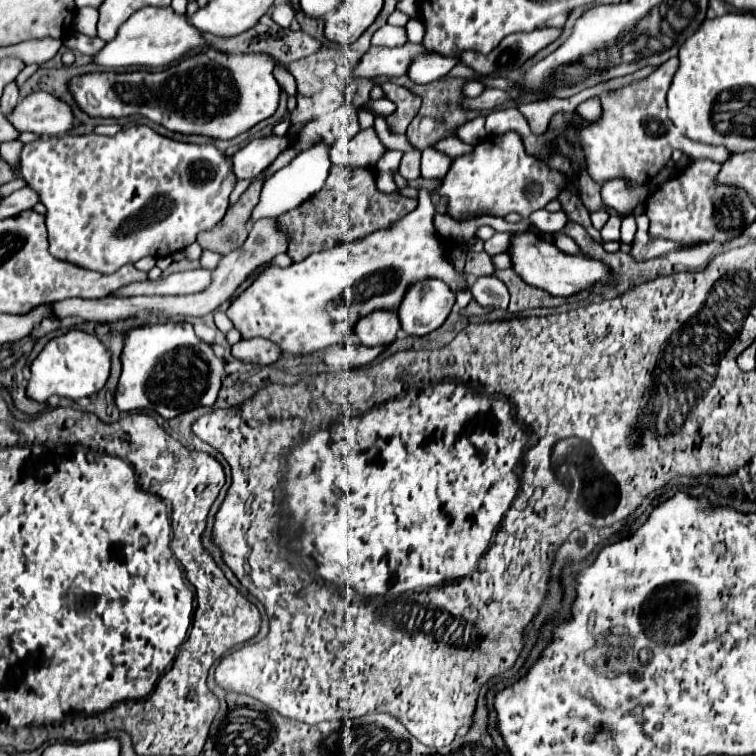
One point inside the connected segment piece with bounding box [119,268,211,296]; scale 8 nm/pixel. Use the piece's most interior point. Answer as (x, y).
(182, 283)

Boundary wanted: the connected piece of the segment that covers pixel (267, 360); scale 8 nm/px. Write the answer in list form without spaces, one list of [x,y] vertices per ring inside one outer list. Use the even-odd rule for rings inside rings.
[[[251,338],[241,340],[233,346],[233,356],[243,362],[255,362],[255,364],[275,364],[283,354],[277,344],[265,340],[265,338]]]

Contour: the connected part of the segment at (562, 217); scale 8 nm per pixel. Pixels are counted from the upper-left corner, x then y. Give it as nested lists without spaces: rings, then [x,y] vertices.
[[[545,209],[538,210],[531,214],[529,220],[538,230],[548,234],[560,231],[568,222],[568,218],[562,210],[550,213]]]

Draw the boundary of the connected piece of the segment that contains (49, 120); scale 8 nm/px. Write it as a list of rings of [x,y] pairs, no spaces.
[[[33,92],[27,98],[19,100],[19,104],[13,110],[13,114],[9,116],[9,120],[19,132],[33,132],[37,136],[63,136],[63,134],[69,134],[71,130],[75,130],[79,126],[71,106],[61,102],[55,96],[47,94],[47,92]]]

